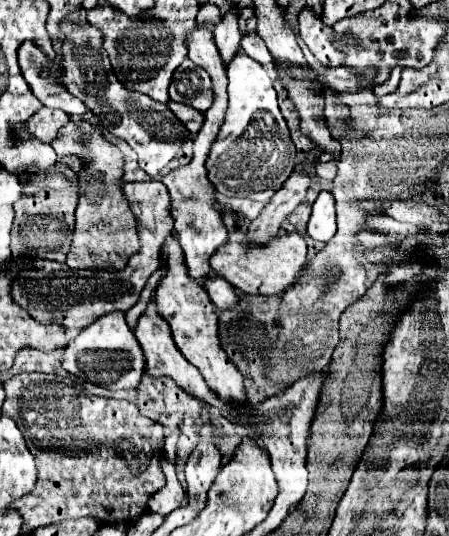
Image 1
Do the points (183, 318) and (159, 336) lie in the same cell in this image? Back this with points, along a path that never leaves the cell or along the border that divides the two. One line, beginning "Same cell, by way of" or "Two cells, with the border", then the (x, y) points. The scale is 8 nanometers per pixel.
Two cells, with the border (153, 301), (156, 303), (159, 317), (166, 321), (166, 326), (169, 326), (172, 340), (175, 342), (180, 354), (191, 365), (194, 365), (201, 374)

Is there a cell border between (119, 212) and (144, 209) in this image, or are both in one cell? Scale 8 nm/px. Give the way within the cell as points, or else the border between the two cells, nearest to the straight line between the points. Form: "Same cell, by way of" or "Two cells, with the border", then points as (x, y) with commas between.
Two cells, with the border (139, 250), (138, 219), (135, 219), (135, 214), (130, 208), (130, 202), (123, 195), (122, 186), (124, 183)

